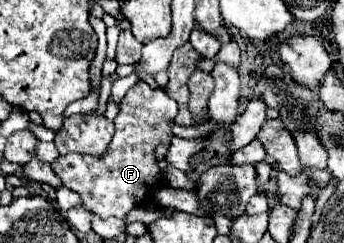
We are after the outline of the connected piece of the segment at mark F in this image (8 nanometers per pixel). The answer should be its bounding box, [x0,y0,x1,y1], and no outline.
[51,81,177,221]

